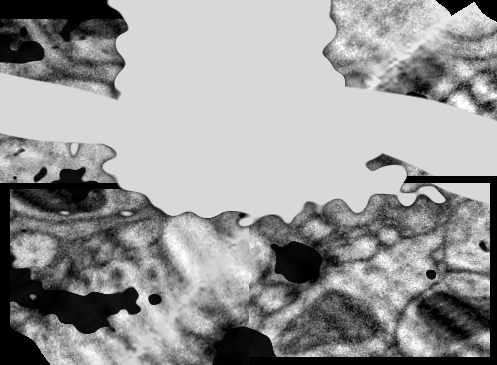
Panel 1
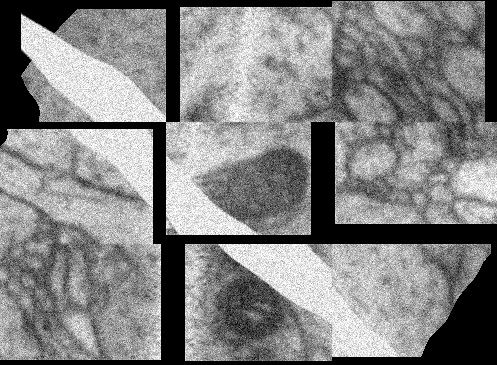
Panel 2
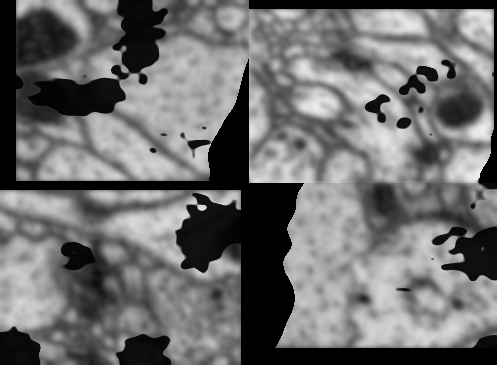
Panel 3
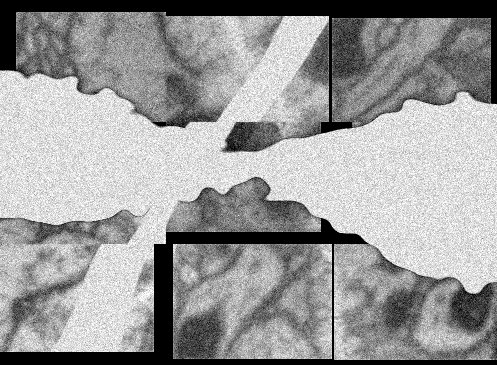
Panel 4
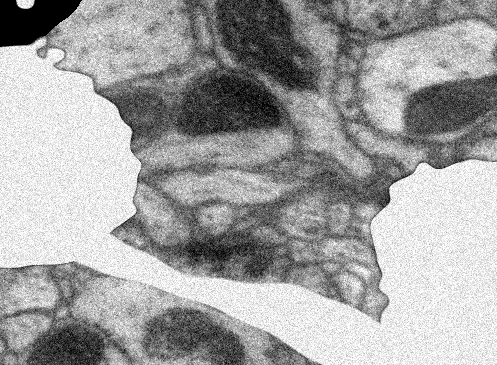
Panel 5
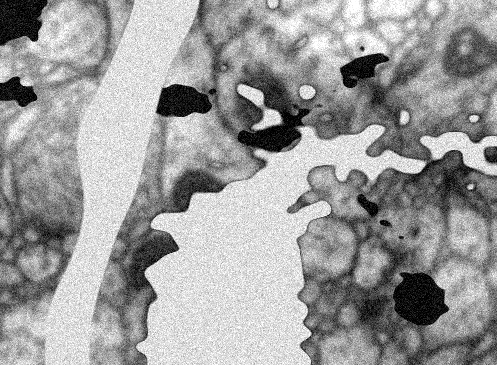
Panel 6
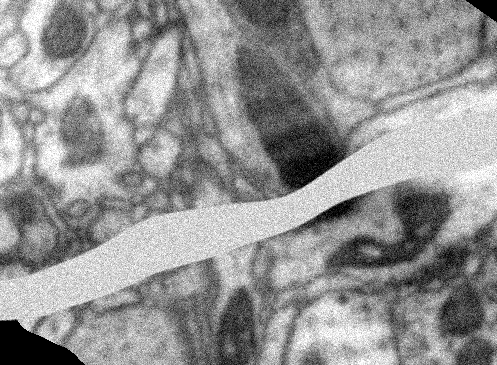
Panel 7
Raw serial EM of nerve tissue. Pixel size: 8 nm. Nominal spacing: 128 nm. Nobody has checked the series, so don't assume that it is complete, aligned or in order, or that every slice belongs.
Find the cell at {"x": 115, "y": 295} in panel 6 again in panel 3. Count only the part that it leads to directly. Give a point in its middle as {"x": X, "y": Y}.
{"x": 23, "y": 148}

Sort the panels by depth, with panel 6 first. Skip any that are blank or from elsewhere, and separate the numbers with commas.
6, 2, 3, 4, 7, 5, 1

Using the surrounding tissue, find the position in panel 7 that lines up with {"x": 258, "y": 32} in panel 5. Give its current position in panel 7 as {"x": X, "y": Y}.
{"x": 405, "y": 202}

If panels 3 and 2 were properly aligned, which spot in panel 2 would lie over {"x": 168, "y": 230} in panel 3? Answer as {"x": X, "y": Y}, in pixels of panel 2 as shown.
{"x": 141, "y": 224}

